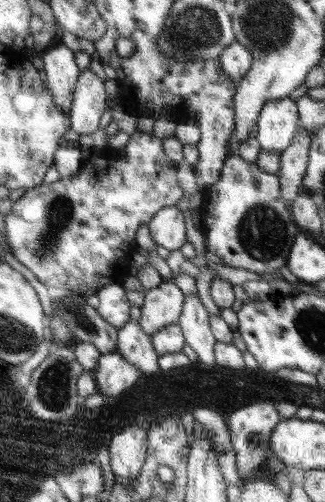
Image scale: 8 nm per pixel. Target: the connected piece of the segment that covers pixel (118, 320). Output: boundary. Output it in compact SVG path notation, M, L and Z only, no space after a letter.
M110 284L98 289L96 293L99 298L97 312L111 326L121 328L129 319L129 311L132 304L126 297L126 289L122 285Z

